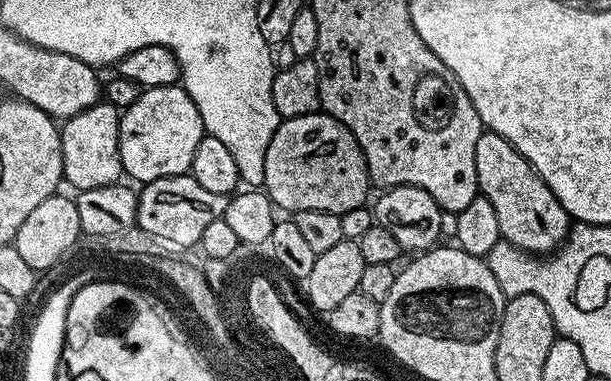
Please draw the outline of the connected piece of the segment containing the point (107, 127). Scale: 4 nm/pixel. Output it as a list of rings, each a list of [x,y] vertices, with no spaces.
[[[98,101],[91,109],[60,124],[61,173],[66,184],[77,187],[78,192],[100,187],[112,187],[122,178],[119,153],[121,115],[111,104]]]

